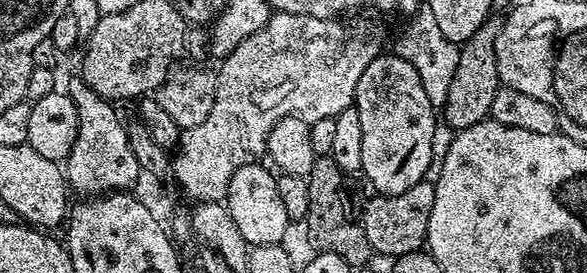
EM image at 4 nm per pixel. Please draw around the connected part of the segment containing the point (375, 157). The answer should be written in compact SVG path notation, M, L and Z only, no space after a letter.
M394 51L383 52L381 57L372 59L364 75L360 75L352 108L360 115L364 138L362 173L370 180L373 192L378 195L400 195L408 191L408 187L416 187L416 183L423 181L429 174L426 172L430 169L430 163L436 159L433 135L440 128L440 121L416 68Z

